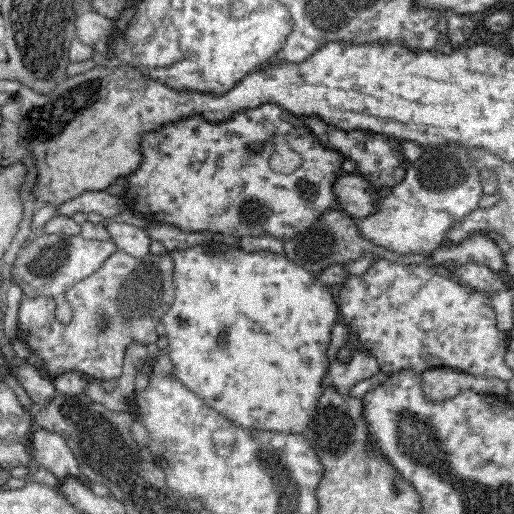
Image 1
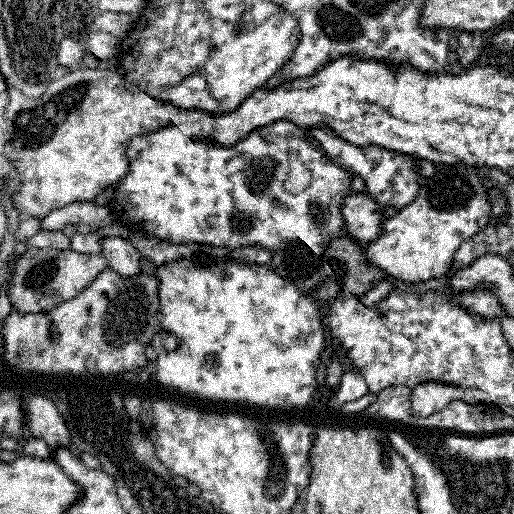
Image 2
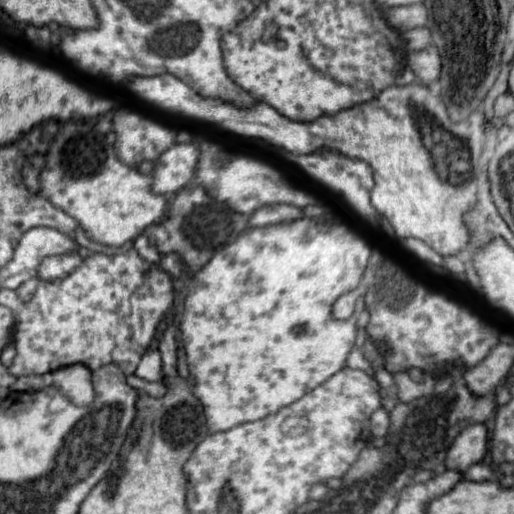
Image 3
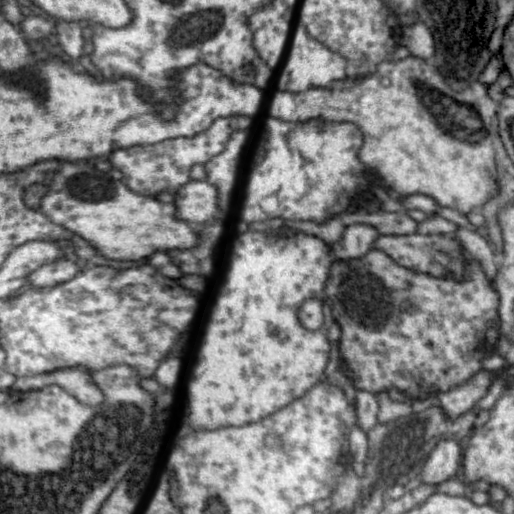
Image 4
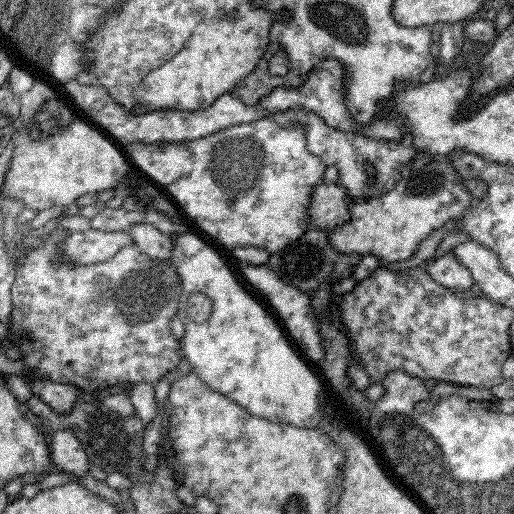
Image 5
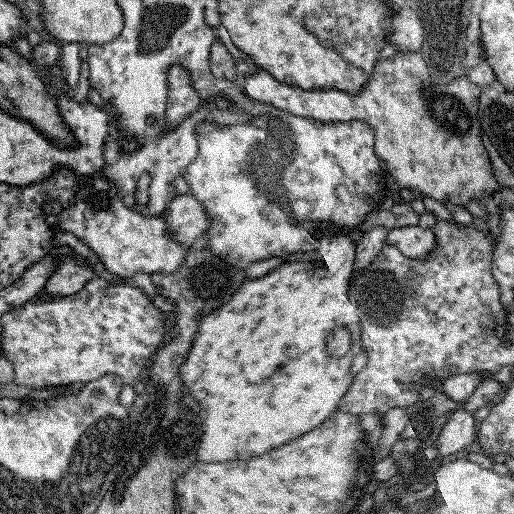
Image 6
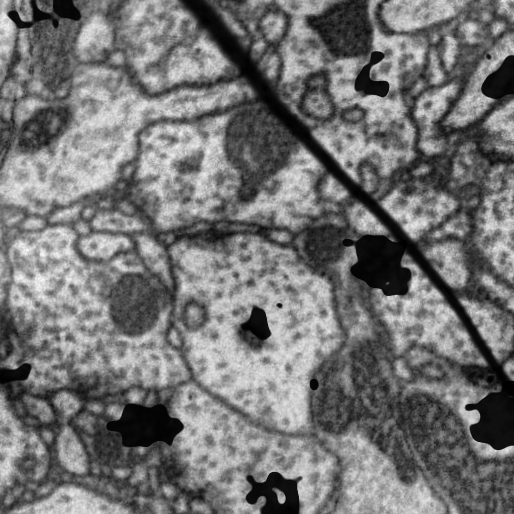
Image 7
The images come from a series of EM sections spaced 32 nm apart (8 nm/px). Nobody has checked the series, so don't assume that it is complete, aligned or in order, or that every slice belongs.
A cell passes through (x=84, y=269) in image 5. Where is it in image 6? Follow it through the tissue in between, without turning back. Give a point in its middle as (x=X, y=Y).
(x=417, y=321)

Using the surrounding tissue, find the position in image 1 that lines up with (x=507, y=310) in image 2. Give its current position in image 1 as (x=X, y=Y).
(x=496, y=281)

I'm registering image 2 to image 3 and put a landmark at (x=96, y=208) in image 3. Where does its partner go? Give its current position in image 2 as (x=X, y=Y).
(x=433, y=241)

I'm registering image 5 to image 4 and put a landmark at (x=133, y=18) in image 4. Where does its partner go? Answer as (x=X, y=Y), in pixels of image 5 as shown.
(x=394, y=12)

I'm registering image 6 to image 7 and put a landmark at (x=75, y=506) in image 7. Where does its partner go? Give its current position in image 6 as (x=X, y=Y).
(x=453, y=483)

